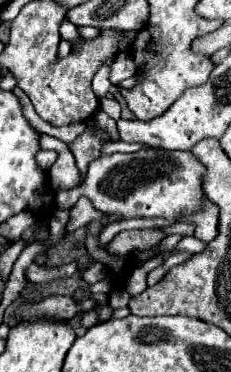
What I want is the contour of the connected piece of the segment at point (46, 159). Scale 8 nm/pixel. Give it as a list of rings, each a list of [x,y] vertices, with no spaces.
[[[39,150],[35,158],[37,158],[37,164],[43,170],[49,170],[55,164],[55,160],[57,160],[57,152],[53,152],[53,150]]]

